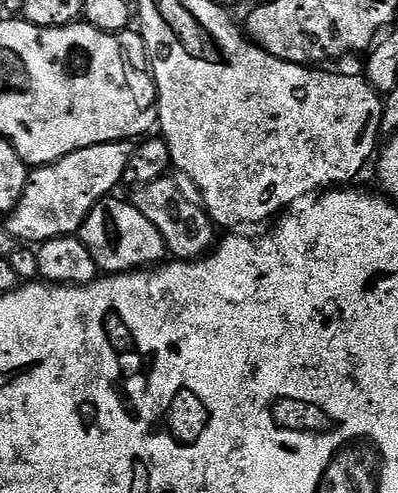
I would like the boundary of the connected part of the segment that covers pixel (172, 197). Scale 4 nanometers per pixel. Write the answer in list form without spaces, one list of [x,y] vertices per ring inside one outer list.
[[[160,178],[151,180],[148,184],[140,184],[134,189],[135,193],[130,193],[129,199],[137,210],[141,210],[141,214],[145,214],[145,218],[149,218],[149,222],[153,222],[153,226],[157,226],[168,253],[174,259],[198,260],[200,256],[212,251],[217,240],[217,235],[215,236],[217,228],[211,217],[207,215],[207,209],[203,207],[202,203],[196,202],[194,199],[191,201],[179,189],[178,182],[180,183],[180,181],[171,179]]]

